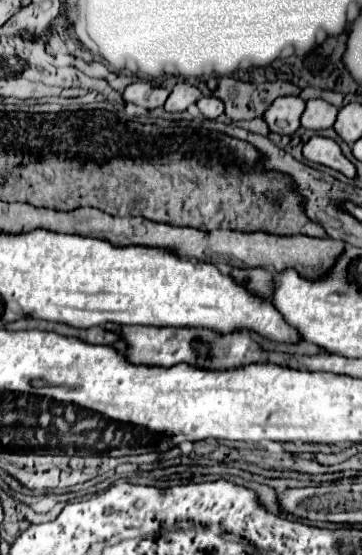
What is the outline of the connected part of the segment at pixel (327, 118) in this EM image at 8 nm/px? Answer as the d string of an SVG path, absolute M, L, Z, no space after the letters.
M311 99L311 101L307 101L307 109L301 115L301 127L313 129L313 131L329 129L329 127L333 127L337 113L339 113L339 109L333 107L331 103L327 103L323 99Z

